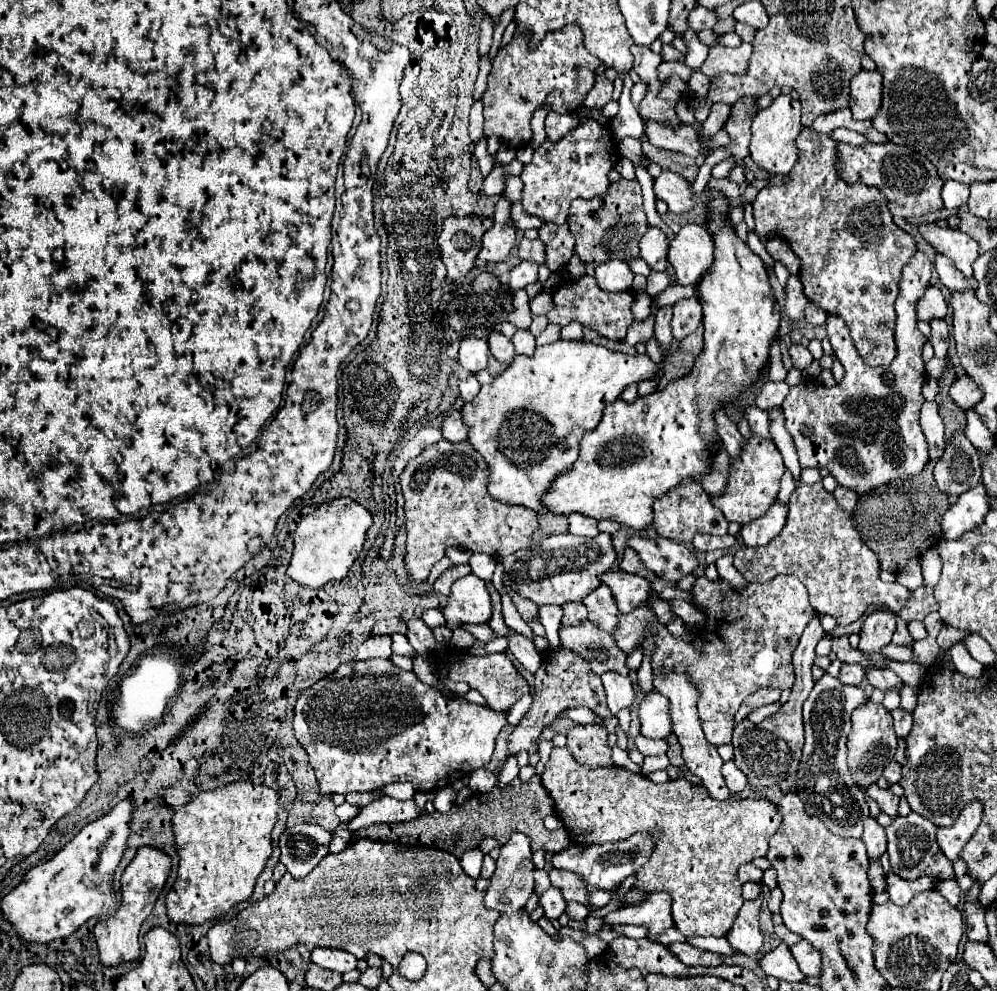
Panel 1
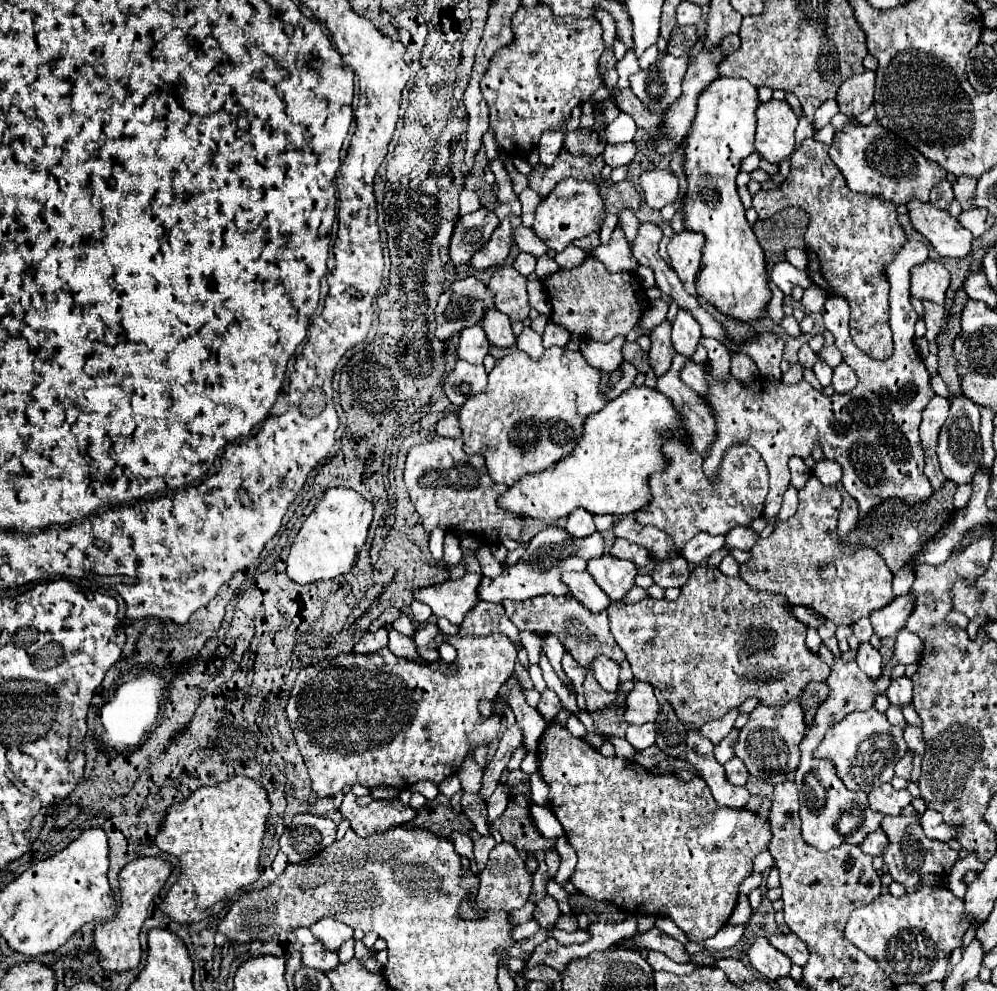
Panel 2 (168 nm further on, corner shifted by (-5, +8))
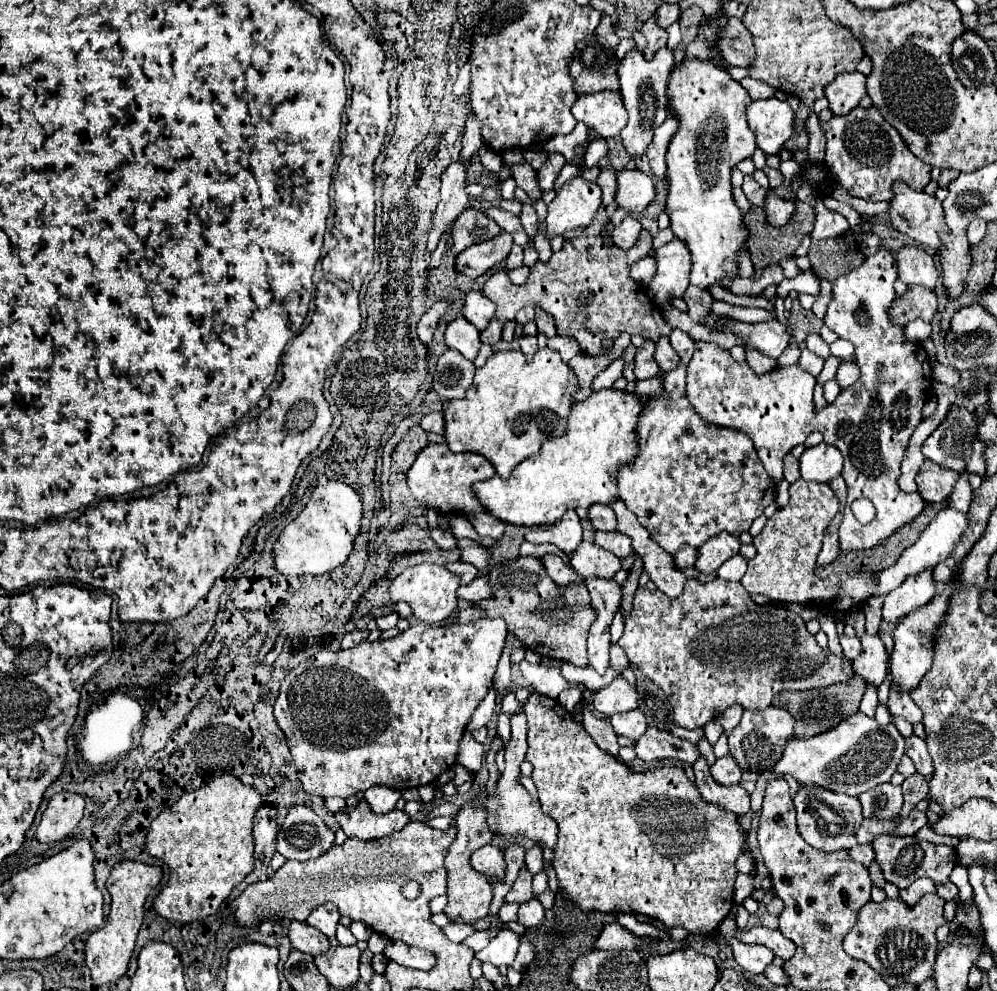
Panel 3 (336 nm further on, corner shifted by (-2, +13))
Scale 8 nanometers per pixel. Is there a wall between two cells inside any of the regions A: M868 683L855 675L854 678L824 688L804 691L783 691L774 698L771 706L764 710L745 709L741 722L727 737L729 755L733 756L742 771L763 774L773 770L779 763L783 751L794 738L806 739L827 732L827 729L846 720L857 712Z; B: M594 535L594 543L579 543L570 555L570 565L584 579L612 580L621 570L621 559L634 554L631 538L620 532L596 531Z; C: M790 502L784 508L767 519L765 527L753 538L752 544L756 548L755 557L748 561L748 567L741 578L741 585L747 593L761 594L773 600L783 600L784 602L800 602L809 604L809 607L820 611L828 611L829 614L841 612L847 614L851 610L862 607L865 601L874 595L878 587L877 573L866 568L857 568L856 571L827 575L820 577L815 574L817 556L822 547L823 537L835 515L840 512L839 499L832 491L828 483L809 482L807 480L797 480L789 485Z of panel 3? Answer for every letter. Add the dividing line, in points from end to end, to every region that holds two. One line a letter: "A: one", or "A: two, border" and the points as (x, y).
A: two, border (772, 705), (784, 707), (792, 715), (795, 720), (793, 732), (795, 737)
B: two, border (594, 543), (608, 551), (621, 558)
C: one

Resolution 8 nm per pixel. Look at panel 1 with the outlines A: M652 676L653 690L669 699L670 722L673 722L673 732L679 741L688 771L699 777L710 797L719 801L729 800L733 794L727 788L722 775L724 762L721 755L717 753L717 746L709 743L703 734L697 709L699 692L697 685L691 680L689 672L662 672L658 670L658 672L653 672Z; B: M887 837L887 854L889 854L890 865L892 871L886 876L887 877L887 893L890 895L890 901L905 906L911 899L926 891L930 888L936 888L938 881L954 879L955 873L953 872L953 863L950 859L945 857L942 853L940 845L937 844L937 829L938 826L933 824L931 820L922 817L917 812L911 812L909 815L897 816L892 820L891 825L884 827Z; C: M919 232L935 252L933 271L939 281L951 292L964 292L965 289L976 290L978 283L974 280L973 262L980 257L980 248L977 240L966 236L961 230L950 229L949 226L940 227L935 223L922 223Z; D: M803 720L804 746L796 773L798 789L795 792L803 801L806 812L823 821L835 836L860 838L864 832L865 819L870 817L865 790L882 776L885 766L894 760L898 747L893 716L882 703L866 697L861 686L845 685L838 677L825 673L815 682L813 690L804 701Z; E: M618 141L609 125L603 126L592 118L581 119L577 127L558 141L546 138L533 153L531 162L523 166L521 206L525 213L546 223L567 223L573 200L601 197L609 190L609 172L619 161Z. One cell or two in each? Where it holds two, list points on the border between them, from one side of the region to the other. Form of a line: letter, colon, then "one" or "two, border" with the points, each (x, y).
A: one
B: two, border (892, 870), (907, 879), (928, 875), (938, 880)
C: two, border (936, 252), (946, 256), (963, 275), (972, 279)
D: two, border (868, 698), (851, 714), (851, 726), (846, 735), (849, 771), (864, 791)
E: one

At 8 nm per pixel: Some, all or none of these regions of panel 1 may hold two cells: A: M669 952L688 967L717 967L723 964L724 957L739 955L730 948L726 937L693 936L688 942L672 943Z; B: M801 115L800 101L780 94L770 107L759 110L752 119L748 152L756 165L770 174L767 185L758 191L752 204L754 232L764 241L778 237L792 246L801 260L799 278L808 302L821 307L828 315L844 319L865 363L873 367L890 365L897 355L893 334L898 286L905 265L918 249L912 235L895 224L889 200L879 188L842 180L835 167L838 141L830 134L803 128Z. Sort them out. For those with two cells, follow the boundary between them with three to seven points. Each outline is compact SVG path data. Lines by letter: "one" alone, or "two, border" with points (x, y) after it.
A: two, border (688, 942), (694, 946), (716, 952), (723, 957)
B: two, border (804, 128), (796, 137), (797, 161), (791, 170), (783, 176), (780, 173), (770, 175)

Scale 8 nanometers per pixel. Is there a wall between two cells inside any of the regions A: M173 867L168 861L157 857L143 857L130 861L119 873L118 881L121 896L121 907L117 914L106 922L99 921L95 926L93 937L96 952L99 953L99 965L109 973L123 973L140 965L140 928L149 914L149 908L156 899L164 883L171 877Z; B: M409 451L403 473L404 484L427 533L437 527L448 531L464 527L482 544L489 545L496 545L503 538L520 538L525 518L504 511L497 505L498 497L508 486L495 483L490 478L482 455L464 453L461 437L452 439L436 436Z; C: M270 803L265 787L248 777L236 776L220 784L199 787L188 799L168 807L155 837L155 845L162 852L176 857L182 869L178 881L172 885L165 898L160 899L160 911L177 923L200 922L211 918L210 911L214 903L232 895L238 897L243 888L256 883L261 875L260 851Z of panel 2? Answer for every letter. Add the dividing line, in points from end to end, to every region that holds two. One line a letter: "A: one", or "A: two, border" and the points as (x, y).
A: one
B: one
C: one

